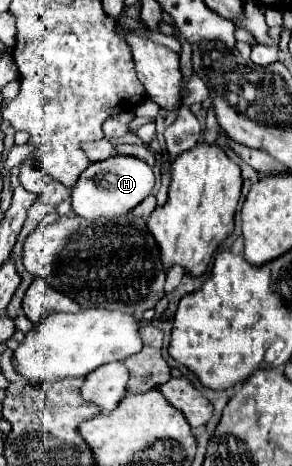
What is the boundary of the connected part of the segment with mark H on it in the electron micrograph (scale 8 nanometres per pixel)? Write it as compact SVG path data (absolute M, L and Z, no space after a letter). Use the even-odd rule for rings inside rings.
M114 155L110 159L90 163L90 167L86 167L86 171L80 175L78 183L72 189L72 211L84 219L118 217L146 199L152 193L152 187L154 171L148 163L128 155Z

